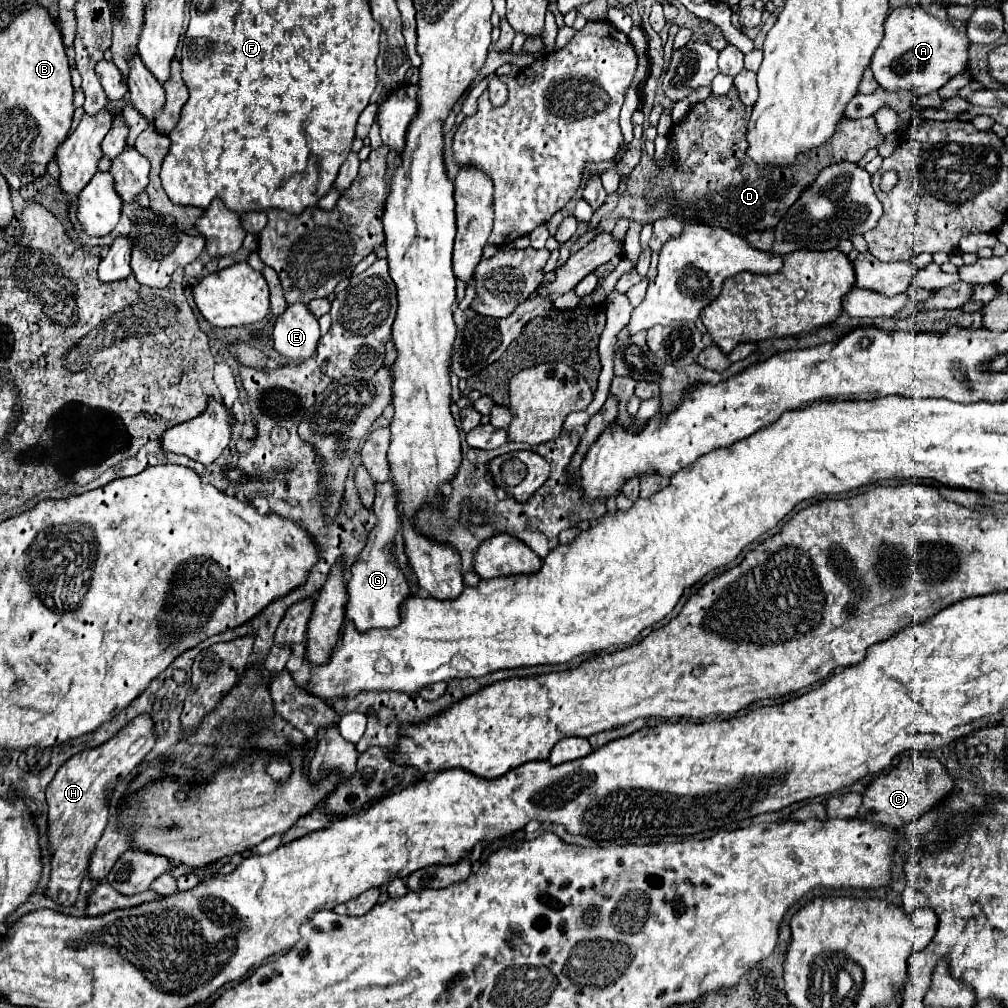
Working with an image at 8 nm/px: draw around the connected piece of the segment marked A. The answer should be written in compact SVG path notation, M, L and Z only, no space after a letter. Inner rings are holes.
M917 5L893 9L885 19L885 37L875 51L871 71L885 91L913 91L929 95L945 85L953 75L965 71L969 61L969 39L951 29L949 21L939 21Z

